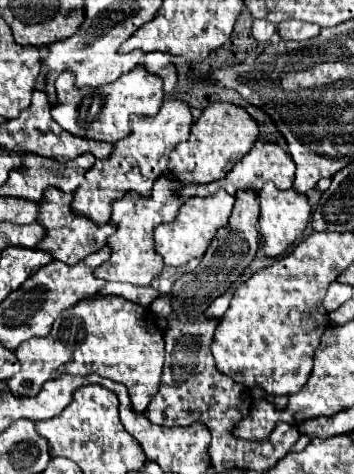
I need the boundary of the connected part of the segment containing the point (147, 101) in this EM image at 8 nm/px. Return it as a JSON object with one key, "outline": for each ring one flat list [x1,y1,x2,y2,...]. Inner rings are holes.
{"outline":[[137,66,129,74,123,74,115,82,107,86,75,86,75,74,63,72,55,80,55,90,59,94,59,106,53,106,51,116,55,122,77,136,103,140,103,142,117,142,129,134,129,116,131,114,143,114,143,116,155,116,163,104,163,80,157,74,149,74,149,70,143,70,143,66]]}

